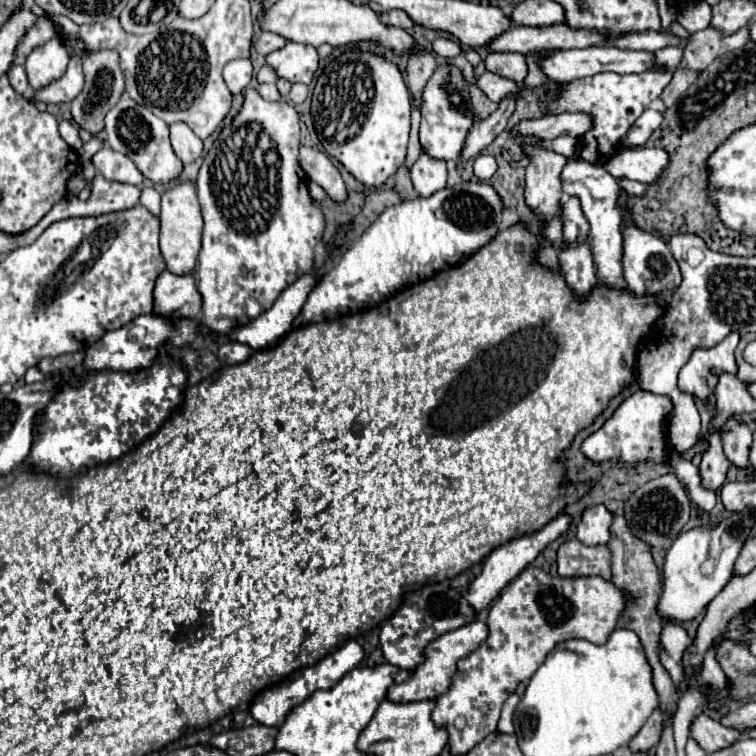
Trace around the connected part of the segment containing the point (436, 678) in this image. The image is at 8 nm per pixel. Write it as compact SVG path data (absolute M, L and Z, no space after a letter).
M473 621L471 625L459 627L451 633L441 635L439 639L431 641L429 647L425 649L425 661L421 665L415 667L413 677L401 685L393 685L389 687L387 699L389 701L397 701L397 703L409 703L409 701L423 701L423 699L435 699L439 695L443 695L449 687L451 687L451 679L457 673L457 661L467 657L469 653L473 653L489 635L487 623L483 621Z

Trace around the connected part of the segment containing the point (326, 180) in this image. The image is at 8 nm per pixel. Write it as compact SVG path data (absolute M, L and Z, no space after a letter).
M301 147L299 149L299 163L303 167L303 171L307 173L307 177L311 181L315 181L317 185L321 185L325 189L325 193L335 201L335 203L343 203L347 199L347 189L345 183L337 171L337 167L333 165L333 161L311 147Z

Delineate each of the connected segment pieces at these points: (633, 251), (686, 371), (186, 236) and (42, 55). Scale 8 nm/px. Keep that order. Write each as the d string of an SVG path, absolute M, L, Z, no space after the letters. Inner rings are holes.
M623 223L623 269L625 269L625 279L629 289L637 297L645 295L659 295L663 291L673 291L681 283L681 271L677 261L673 259L669 247L665 241L657 239L651 233L641 231L635 225Z
M731 333L717 347L693 351L691 359L679 373L679 389L689 395L707 399L717 385L717 375L737 371L733 357L737 343L739 333Z
M179 183L163 193L159 221L161 221L159 247L161 247L161 255L165 259L167 271L171 271L173 275L193 273L195 265L197 265L197 255L201 251L201 231L203 231L201 207L199 207L197 189L193 183Z
M53 37L45 45L37 47L25 63L25 71L33 91L39 91L41 87L47 87L49 83L57 81L65 73L67 63L69 53L59 37Z

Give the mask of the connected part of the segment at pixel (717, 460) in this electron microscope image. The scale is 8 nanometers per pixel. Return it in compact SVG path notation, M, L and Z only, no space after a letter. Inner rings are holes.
M711 435L709 437L709 451L705 451L699 467L701 467L703 485L707 489L717 491L725 483L725 475L727 475L727 469L731 467L731 463L723 453L719 435Z

